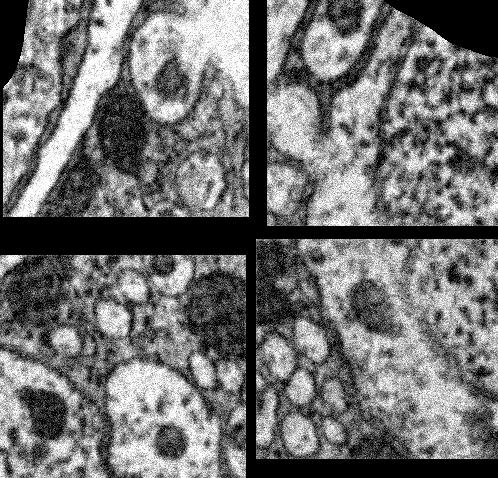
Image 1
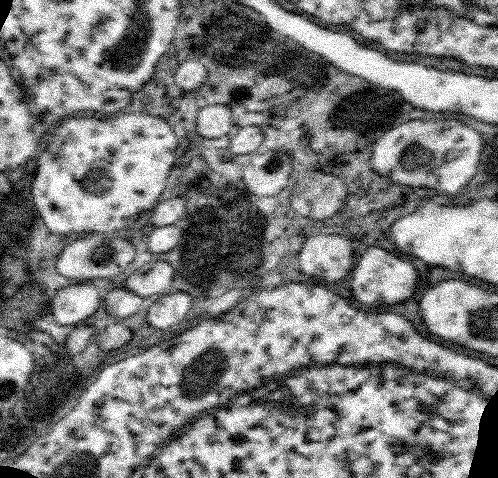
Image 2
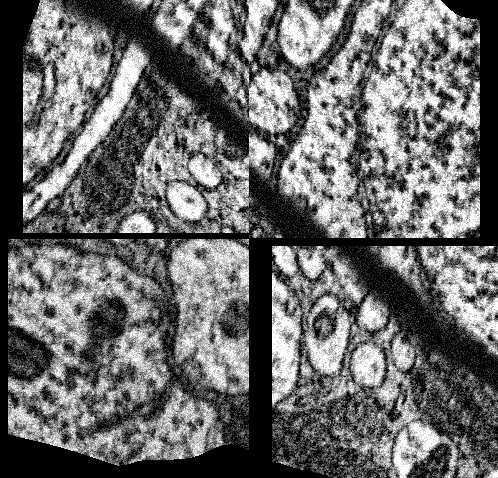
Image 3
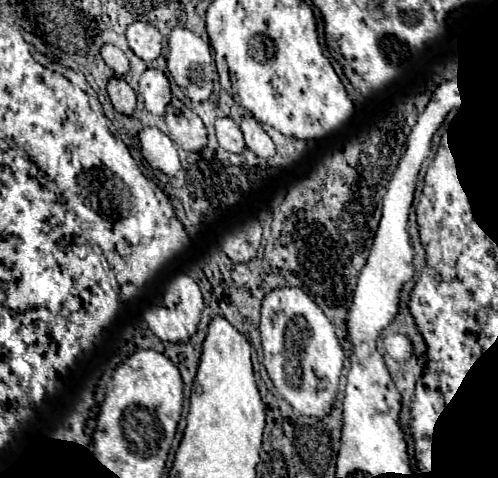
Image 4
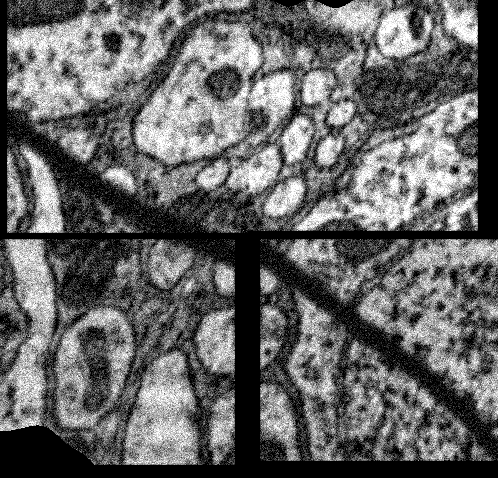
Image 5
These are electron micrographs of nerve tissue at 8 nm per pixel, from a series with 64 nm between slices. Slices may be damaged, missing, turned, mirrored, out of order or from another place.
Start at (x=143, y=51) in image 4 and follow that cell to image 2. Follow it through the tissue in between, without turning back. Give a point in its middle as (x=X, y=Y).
(x=71, y=304)

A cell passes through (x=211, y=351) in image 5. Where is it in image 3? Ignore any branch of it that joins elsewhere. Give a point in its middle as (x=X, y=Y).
(x=270, y=102)

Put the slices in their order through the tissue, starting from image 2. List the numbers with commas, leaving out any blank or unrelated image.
2, 1, 3, 4, 5

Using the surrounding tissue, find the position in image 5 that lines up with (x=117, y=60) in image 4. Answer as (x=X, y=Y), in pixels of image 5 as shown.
(x=343, y=111)

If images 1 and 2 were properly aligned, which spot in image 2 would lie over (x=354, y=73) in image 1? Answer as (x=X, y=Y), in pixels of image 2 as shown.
(x=431, y=332)

